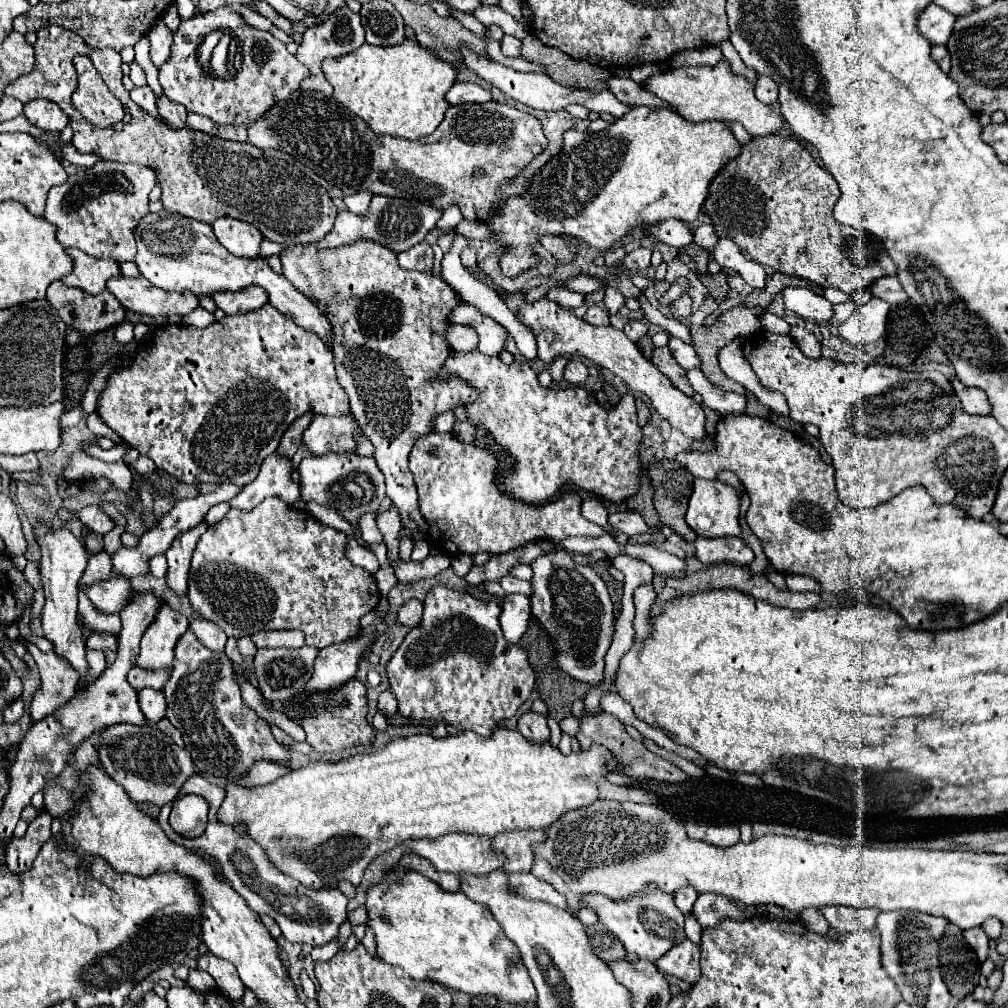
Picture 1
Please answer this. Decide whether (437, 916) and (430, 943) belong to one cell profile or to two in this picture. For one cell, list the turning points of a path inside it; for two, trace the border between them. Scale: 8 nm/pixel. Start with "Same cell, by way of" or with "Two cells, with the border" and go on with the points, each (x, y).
Same cell, by way of (437, 930)

